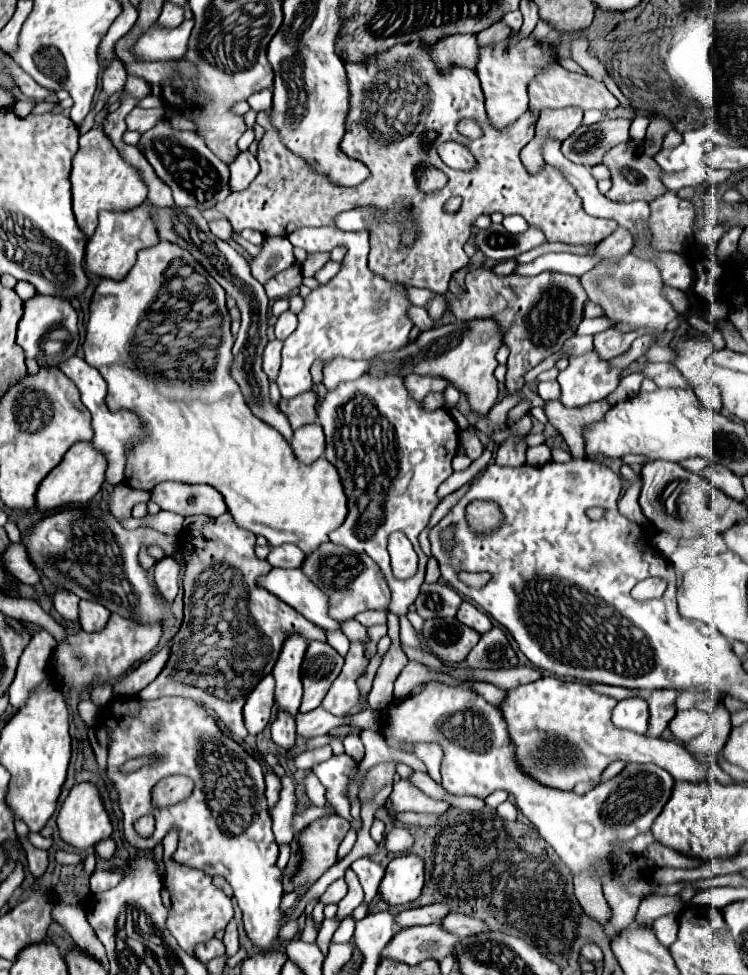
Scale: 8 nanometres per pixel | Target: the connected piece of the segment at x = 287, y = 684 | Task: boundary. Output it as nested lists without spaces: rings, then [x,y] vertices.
[[[293,632],[283,642],[283,650],[277,658],[277,664],[273,668],[275,676],[275,700],[281,710],[287,710],[289,714],[297,714],[299,702],[301,702],[301,662],[307,652],[307,638]]]

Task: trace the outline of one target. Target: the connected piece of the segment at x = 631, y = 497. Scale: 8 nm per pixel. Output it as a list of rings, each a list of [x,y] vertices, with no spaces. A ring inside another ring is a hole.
[[[627,464],[621,466],[621,476],[623,476],[625,480],[629,480],[629,488],[627,488],[625,496],[619,500],[619,512],[621,512],[623,516],[627,516],[629,520],[633,520],[633,522],[637,522],[637,524],[641,524],[641,526],[645,526],[645,520],[647,520],[647,518],[641,514],[643,510],[639,508],[641,478],[639,478],[639,476],[633,472],[633,468],[627,466]]]

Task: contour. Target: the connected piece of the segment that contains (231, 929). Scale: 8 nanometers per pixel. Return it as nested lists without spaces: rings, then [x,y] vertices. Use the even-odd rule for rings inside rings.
[[[235,918],[231,920],[231,924],[227,924],[223,942],[225,942],[225,948],[227,948],[227,958],[231,958],[233,954],[237,954],[237,950],[239,950],[239,940],[237,940],[237,920],[235,920]]]

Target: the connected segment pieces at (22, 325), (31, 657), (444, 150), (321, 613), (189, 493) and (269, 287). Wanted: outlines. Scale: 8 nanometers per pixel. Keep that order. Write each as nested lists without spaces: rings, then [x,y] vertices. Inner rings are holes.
[[[35,296],[31,300],[25,302],[25,314],[19,322],[19,330],[17,330],[17,344],[25,350],[27,358],[37,358],[41,354],[41,340],[45,334],[49,334],[55,328],[67,328],[71,330],[71,336],[75,338],[77,334],[77,312],[73,310],[73,306],[61,298],[53,298],[53,296]]]
[[[47,630],[33,634],[23,656],[19,658],[17,676],[9,688],[9,704],[13,708],[17,708],[17,710],[23,708],[31,690],[37,688],[45,680],[47,668],[49,668],[49,658],[51,658],[55,646],[57,646],[57,640]]]
[[[455,141],[439,144],[437,154],[449,168],[455,170],[471,170],[476,165],[476,160],[469,150]]]
[[[273,568],[267,576],[259,578],[259,584],[277,598],[281,598],[285,604],[289,604],[291,608],[295,608],[315,626],[323,630],[339,628],[339,622],[329,616],[327,594],[321,592],[321,588],[317,588],[299,568],[297,570]]]
[[[161,482],[151,490],[151,502],[159,504],[161,510],[169,510],[181,516],[207,514],[219,518],[227,512],[223,496],[207,484],[179,484],[179,482]]]
[[[297,264],[285,268],[283,272],[275,274],[267,284],[265,284],[265,292],[271,300],[275,298],[285,298],[289,296],[295,288],[301,286],[301,268]]]

